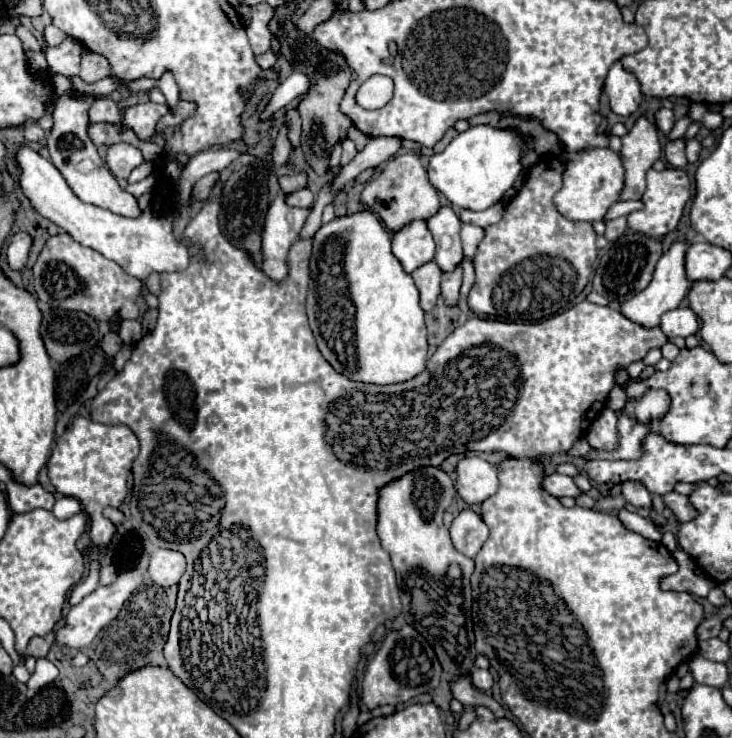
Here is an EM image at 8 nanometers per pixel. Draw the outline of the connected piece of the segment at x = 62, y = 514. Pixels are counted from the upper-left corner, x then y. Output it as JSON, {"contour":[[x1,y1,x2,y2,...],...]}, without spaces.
{"contour":[[67,496,59,498,59,500,55,502,55,508,53,508,53,514,55,514,55,518,59,518,59,520,67,520,69,516,75,516,77,512,81,512,79,500,67,498]]}

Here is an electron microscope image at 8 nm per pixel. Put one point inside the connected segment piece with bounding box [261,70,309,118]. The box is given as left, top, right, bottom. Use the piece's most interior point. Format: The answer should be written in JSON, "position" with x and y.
{"position":[297,84]}

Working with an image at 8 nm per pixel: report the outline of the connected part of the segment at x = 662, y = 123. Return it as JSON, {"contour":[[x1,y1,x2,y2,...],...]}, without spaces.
{"contour":[[659,108,659,110,655,112,655,124,657,124,657,128,659,128,663,134,669,134,671,128,673,128,673,124,675,124,673,110,669,110,669,108]]}

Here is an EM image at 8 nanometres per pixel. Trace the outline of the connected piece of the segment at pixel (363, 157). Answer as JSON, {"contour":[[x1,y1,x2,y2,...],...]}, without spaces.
{"contour":[[371,138,369,144,357,152,357,156,353,158,353,162,349,162,345,168,339,170,339,174,335,174,333,178,333,192,339,192,345,182,353,182,363,170,367,168,375,168,381,162,387,162,389,158,393,158,401,148,401,138]]}

